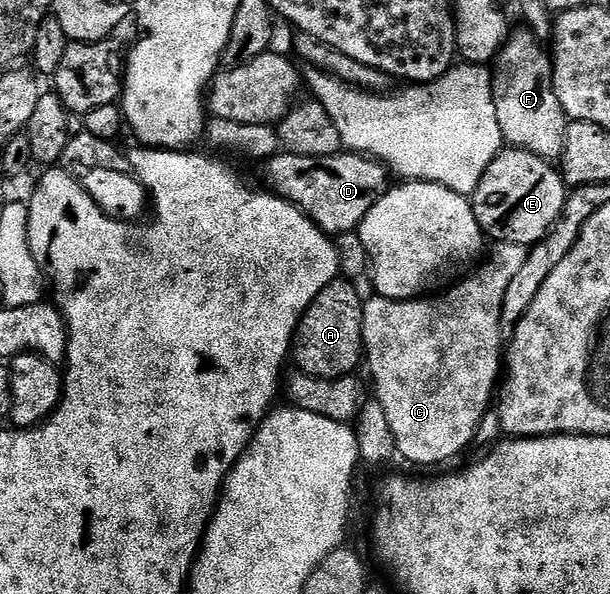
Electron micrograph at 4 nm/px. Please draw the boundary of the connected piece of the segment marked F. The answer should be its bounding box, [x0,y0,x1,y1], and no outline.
[491,27,568,162]

